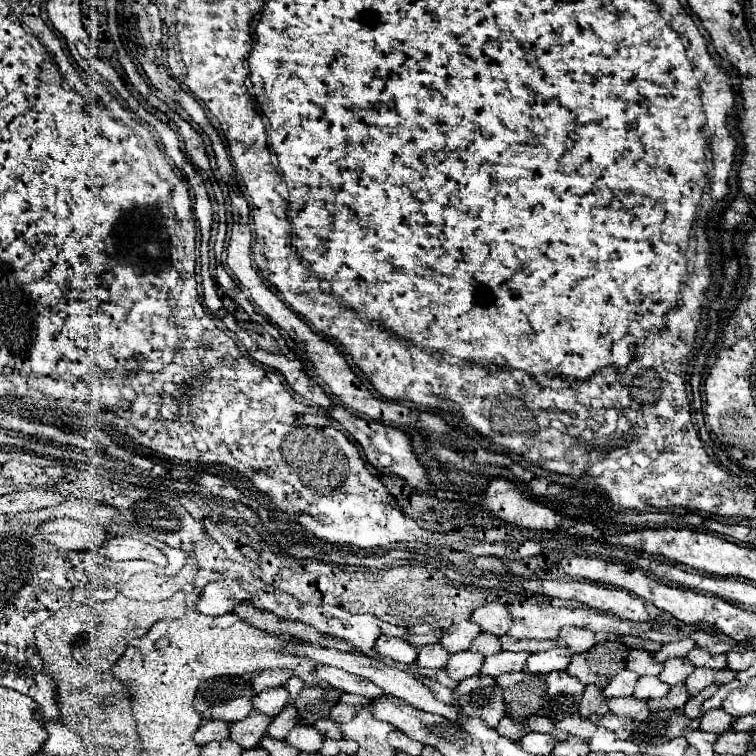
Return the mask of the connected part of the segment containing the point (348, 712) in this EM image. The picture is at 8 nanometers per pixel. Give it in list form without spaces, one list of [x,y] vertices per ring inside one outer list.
[[[338,702],[338,704],[332,708],[332,712],[330,712],[330,718],[332,718],[334,722],[338,722],[338,724],[350,722],[354,716],[356,716],[354,706],[348,706],[348,704],[344,704],[344,702]]]

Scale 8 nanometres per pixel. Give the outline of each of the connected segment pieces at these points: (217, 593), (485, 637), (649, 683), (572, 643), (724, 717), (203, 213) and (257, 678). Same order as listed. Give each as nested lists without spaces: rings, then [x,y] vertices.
[[[226,578],[210,582],[206,588],[202,588],[196,610],[210,616],[222,616],[234,612],[234,608],[246,600],[250,600],[250,592],[246,592],[236,580]]]
[[[480,632],[480,634],[474,638],[470,650],[472,650],[472,652],[480,652],[480,654],[484,654],[484,656],[496,654],[496,652],[502,650],[500,638],[494,636],[494,634],[488,634],[488,632]]]
[[[642,676],[636,684],[634,696],[640,700],[650,700],[650,698],[664,698],[668,694],[670,686],[666,682],[660,682],[658,676]]]
[[[566,626],[560,632],[560,640],[572,650],[572,652],[586,652],[596,644],[596,634],[588,628],[578,626]]]
[[[722,708],[708,710],[700,718],[700,730],[714,732],[714,734],[722,734],[724,730],[730,730],[732,728],[732,722],[734,722],[734,718],[726,710],[722,710]]]
[[[194,202],[194,214],[196,214],[200,234],[202,234],[202,242],[208,242],[210,226],[212,226],[212,204],[210,202]]]
[[[258,670],[252,673],[250,682],[256,692],[262,692],[262,690],[268,690],[268,688],[284,686],[288,678],[292,678],[290,670],[264,670],[264,672]]]

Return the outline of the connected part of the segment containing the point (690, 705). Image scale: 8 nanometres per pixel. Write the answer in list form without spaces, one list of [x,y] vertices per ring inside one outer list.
[[[708,686],[708,688],[704,688],[702,692],[698,692],[696,696],[692,696],[686,704],[684,704],[684,714],[688,716],[688,718],[700,718],[700,712],[702,712],[702,702],[706,700],[706,698],[710,698],[712,694],[716,694],[716,690],[718,690],[718,686]]]

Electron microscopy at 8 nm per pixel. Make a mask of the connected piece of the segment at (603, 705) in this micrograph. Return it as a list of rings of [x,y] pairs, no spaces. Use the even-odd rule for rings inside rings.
[[[588,686],[582,696],[582,702],[580,702],[580,716],[590,718],[592,714],[606,714],[606,712],[610,712],[610,710],[608,710],[606,698],[602,696],[602,688]]]

